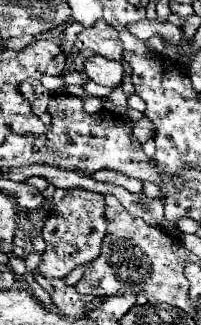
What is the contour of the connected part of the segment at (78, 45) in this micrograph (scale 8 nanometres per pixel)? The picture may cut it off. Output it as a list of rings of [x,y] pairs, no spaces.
[[[98,20],[92,28],[84,28],[76,42],[74,48],[80,50],[92,50],[94,54],[100,54],[108,60],[122,60],[122,48],[120,48],[120,38],[118,32],[112,30],[104,20]]]

